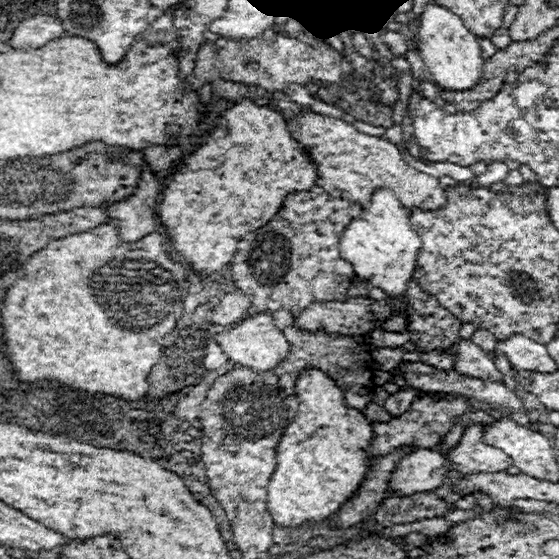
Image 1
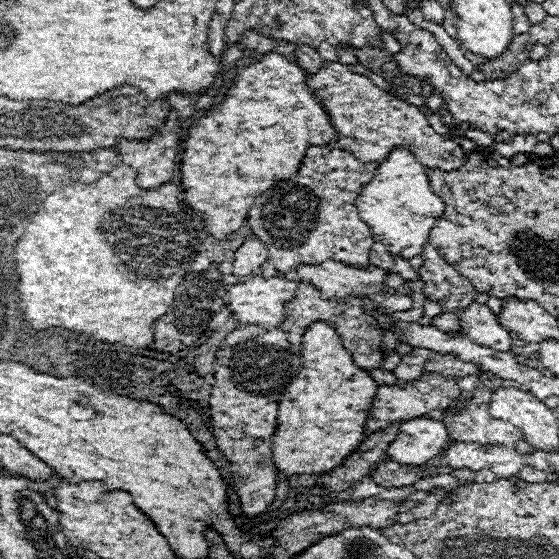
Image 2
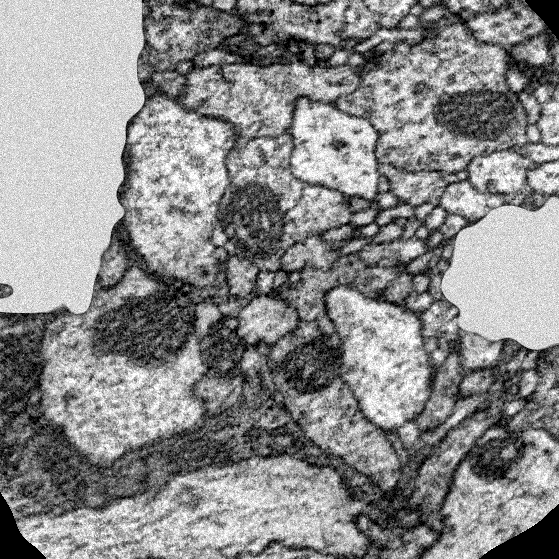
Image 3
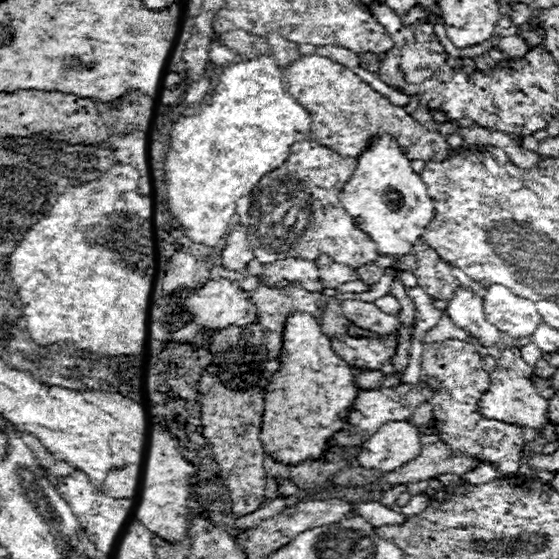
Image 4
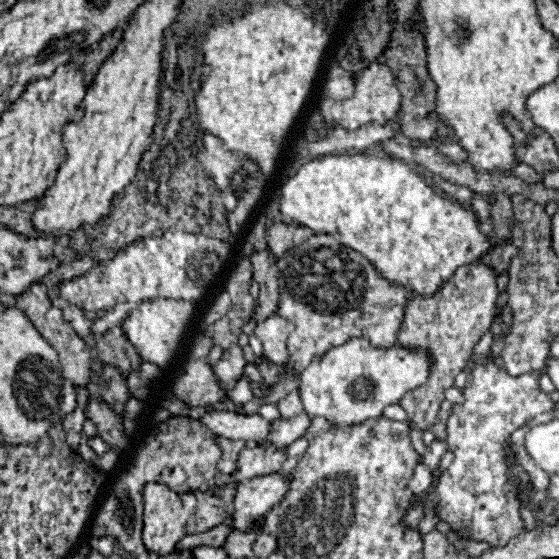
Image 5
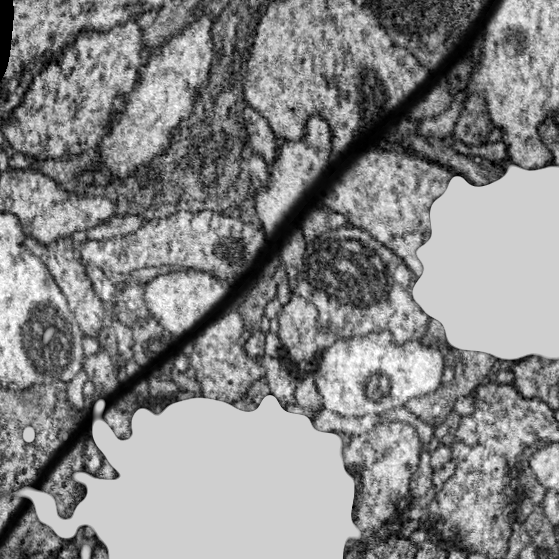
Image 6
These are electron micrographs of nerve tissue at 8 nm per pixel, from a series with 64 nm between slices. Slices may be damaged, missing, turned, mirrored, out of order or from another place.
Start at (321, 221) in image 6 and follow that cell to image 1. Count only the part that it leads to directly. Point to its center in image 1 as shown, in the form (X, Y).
(233, 306)

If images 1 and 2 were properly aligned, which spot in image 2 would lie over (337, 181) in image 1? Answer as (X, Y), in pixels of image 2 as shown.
(362, 142)

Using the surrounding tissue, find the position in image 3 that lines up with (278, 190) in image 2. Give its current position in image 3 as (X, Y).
(227, 207)

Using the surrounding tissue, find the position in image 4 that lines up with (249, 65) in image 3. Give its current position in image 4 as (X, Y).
(367, 84)

